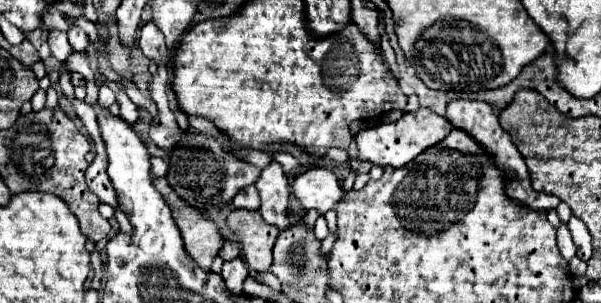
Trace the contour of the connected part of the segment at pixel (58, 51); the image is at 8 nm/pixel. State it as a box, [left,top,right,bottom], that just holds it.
[48,29,72,61]

